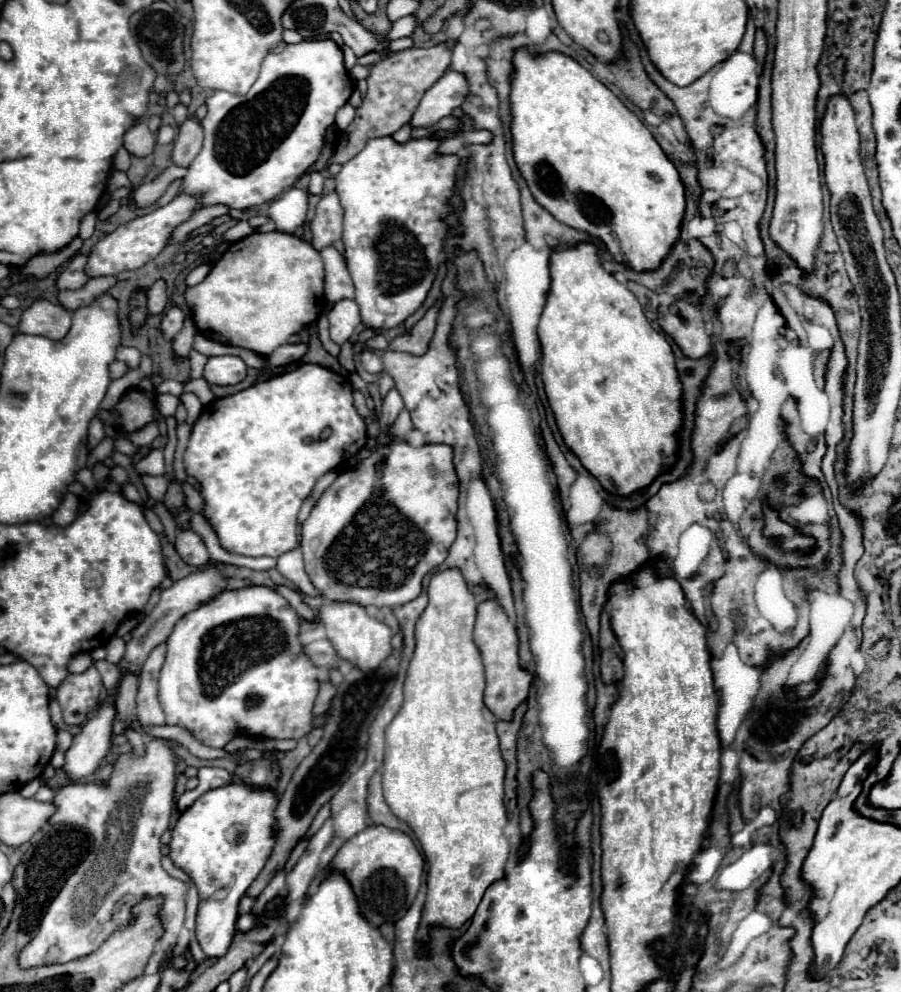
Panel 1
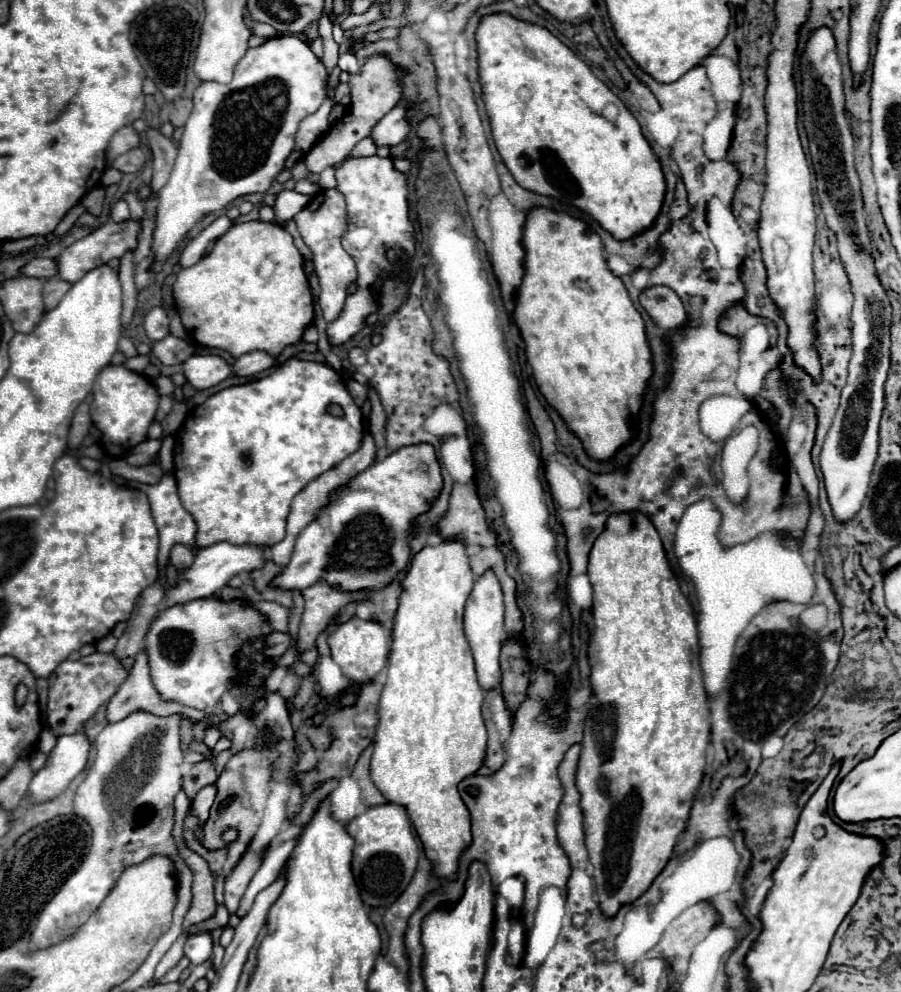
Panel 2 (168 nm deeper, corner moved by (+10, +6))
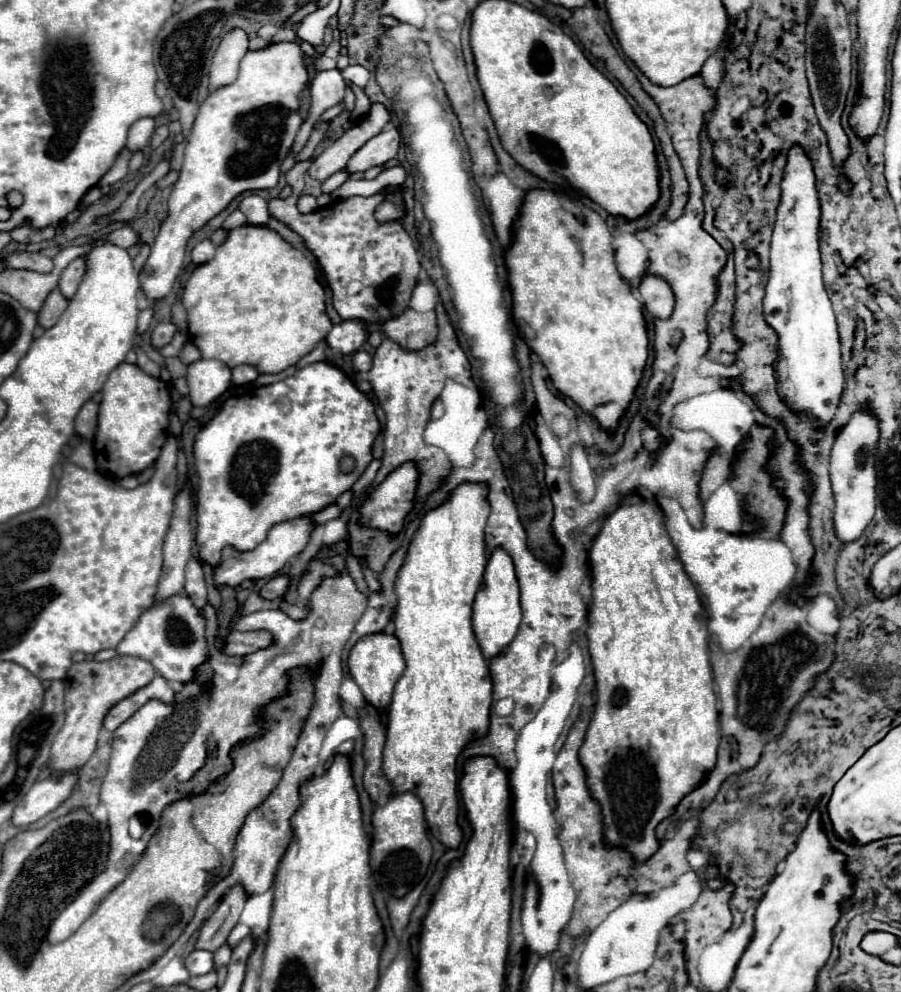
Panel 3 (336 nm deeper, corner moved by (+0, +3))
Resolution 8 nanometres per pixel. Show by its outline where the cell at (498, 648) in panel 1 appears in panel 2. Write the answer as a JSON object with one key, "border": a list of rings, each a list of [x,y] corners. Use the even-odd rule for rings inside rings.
{"border":[[[486,571],[478,581],[474,583],[474,589],[466,601],[466,611],[464,611],[464,633],[466,639],[472,647],[474,661],[476,661],[476,673],[478,673],[478,683],[484,691],[494,689],[502,681],[502,671],[500,671],[500,647],[506,639],[504,631],[504,601],[502,601],[502,589],[498,579],[494,577],[492,571]]]}

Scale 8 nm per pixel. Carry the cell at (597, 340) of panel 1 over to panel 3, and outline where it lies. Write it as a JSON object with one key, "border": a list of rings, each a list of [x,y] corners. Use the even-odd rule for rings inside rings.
{"border":[[[548,188],[528,190],[514,222],[512,244],[506,248],[504,258],[512,290],[512,318],[522,340],[540,356],[550,372],[552,384],[584,412],[596,416],[604,430],[612,432],[642,378],[648,360],[648,336],[642,304],[616,270],[612,234],[606,222],[598,212],[566,194]]]}

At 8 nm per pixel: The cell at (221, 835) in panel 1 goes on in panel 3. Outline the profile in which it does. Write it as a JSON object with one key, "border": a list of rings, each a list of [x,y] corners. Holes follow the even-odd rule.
{"border":[[[192,950],[186,960],[186,970],[190,972],[190,976],[202,976],[202,974],[208,974],[212,968],[214,968],[214,962],[212,962],[212,952],[208,950]]]}

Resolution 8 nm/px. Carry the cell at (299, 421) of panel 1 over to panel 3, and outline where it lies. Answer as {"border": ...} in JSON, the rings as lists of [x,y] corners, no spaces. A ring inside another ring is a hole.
{"border":[[[328,362],[308,364],[306,368],[296,370],[296,374],[292,374],[290,378],[284,378],[280,382],[274,382],[274,384],[268,384],[268,386],[262,386],[262,388],[256,388],[256,390],[244,394],[244,396],[228,398],[224,402],[224,406],[218,410],[218,414],[196,434],[196,440],[194,440],[194,464],[196,464],[198,478],[200,478],[200,482],[198,482],[198,500],[196,500],[196,524],[198,524],[196,544],[198,544],[198,554],[200,554],[202,562],[206,562],[210,566],[218,566],[222,550],[226,546],[232,546],[236,552],[254,550],[260,542],[264,542],[268,530],[274,524],[284,522],[284,520],[292,520],[292,518],[302,516],[302,514],[320,512],[324,506],[332,504],[340,494],[344,494],[352,488],[352,484],[362,476],[366,466],[372,462],[372,442],[374,442],[378,430],[380,430],[380,422],[376,418],[372,402],[366,398],[366,394],[362,394],[354,386],[354,382],[342,370],[338,370],[336,366],[332,366]],[[342,456],[352,456],[356,460],[356,470],[352,474],[342,474],[340,472],[338,460]]]}

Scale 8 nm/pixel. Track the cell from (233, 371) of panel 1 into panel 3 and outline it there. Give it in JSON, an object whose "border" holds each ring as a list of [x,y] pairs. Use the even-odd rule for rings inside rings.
{"border":[[[198,360],[188,366],[186,382],[192,406],[208,406],[230,388],[230,368],[218,360]]]}

